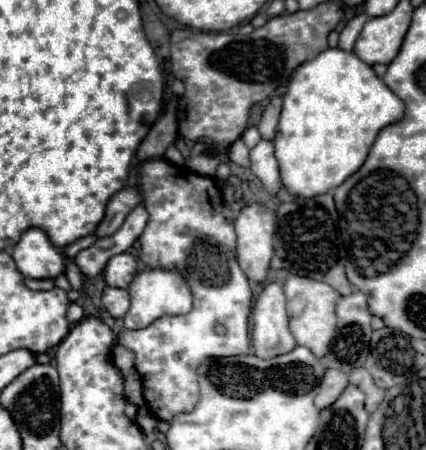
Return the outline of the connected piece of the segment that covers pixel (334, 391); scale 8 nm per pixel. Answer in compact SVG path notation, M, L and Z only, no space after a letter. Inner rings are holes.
M326 370L326 376L320 384L320 392L316 396L316 408L324 410L332 406L332 402L336 402L336 398L344 392L346 386L348 386L348 374L340 370Z

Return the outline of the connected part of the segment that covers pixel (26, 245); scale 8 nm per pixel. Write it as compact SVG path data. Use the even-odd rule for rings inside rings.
M28 228L12 248L12 258L26 278L56 278L64 272L64 254L40 228Z

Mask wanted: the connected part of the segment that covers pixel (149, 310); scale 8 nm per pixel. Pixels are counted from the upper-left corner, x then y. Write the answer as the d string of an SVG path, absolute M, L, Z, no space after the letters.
M146 268L136 274L130 288L130 310L124 316L124 326L128 330L146 328L156 318L164 314L186 314L192 308L192 292L188 282L178 270L166 270L166 268Z

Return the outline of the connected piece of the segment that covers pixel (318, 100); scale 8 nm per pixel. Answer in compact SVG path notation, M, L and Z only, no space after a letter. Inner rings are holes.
M328 48L298 66L284 96L274 150L282 184L292 196L326 194L366 160L376 134L404 116L404 102L356 54Z

